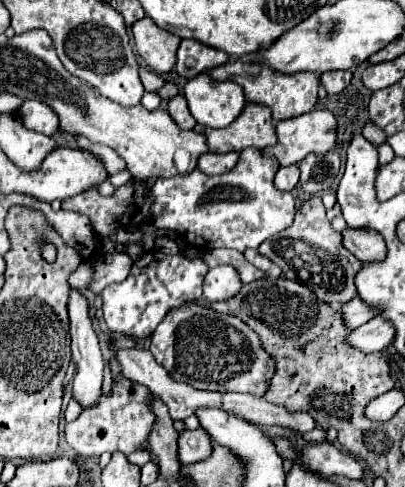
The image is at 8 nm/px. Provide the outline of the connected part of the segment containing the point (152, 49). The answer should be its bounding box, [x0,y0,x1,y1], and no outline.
[133,16,181,74]

